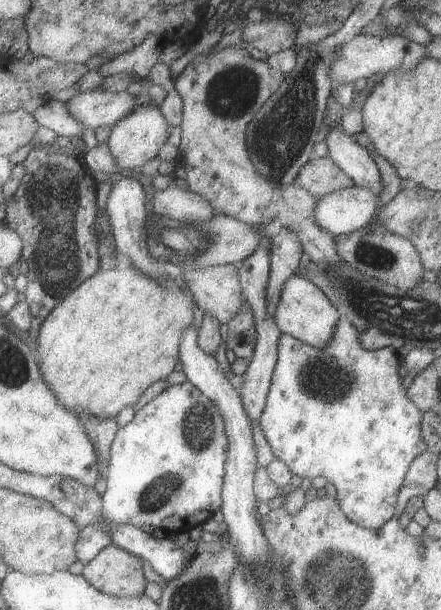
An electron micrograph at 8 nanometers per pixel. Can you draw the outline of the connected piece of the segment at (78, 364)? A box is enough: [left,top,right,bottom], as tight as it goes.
[35,266,195,420]

